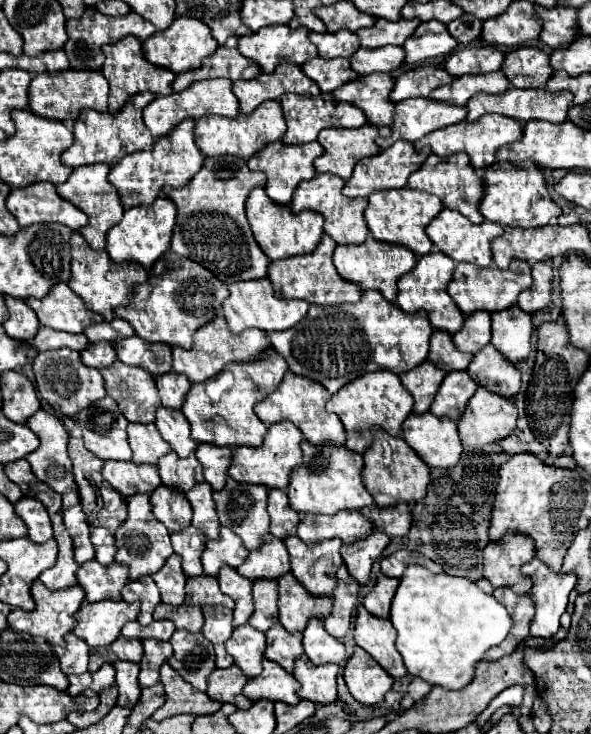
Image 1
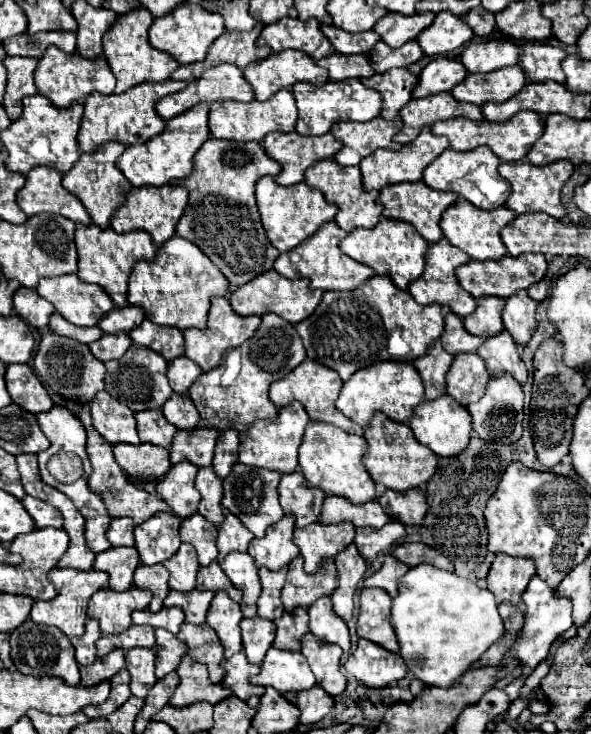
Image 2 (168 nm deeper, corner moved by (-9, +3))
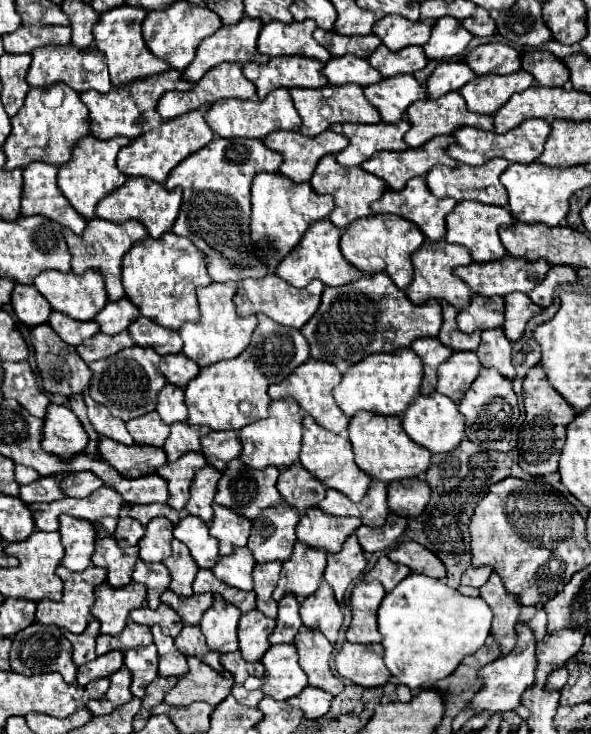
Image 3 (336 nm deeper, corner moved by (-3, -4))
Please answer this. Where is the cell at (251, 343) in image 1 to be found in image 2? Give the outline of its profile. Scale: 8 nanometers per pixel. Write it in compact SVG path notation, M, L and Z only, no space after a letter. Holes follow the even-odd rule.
M213 298L205 332L201 332L201 330L185 330L183 332L183 336L185 336L185 356L191 358L193 362L197 362L203 372L209 372L209 370L213 370L213 368L217 368L221 364L227 348L241 346L247 338L251 338L255 334L255 330L259 328L259 324L261 324L259 316L241 318L241 316L237 316L231 310L229 300L225 300L225 298Z

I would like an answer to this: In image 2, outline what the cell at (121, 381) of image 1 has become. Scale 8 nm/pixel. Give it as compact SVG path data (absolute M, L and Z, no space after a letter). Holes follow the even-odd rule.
M133 346L119 360L105 362L107 366L107 392L125 402L133 412L163 408L167 398L173 394L167 382L167 360L151 350L135 350Z

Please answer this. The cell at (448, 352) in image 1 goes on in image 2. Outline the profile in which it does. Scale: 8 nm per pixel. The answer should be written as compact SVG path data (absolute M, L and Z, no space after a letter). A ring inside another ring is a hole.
M447 312L445 314L445 332L441 336L443 348L449 354L461 354L461 352L477 352L477 348L483 344L483 338L467 334L461 318L457 314Z

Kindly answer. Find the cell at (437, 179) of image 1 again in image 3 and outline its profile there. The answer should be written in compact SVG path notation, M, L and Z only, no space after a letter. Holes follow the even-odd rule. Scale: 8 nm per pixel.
M497 157L495 161L489 161L481 167L469 167L469 165L457 165L455 169L449 169L449 167L433 167L429 173L427 173L427 183L429 183L429 189L435 197L453 197L457 201L465 201L465 199L471 199L471 201L481 201L481 203L489 203L489 205L507 205L507 193L505 193L505 187L501 185L499 181L499 175L507 169L509 161L503 159L503 157Z

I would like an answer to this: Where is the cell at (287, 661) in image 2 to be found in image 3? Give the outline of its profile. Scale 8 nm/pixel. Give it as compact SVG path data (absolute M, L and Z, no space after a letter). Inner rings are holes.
M275 645L261 659L265 675L261 679L249 677L243 685L247 689L261 689L277 701L287 701L307 687L307 677L297 659L295 645Z

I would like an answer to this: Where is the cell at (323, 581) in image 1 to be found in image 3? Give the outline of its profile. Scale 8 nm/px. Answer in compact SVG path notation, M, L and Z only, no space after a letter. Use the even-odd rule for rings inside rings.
M313 507L309 509L309 513L301 515L297 523L297 539L311 547L337 553L343 541L353 535L357 527L361 527L361 521L357 517L333 517L319 507Z

